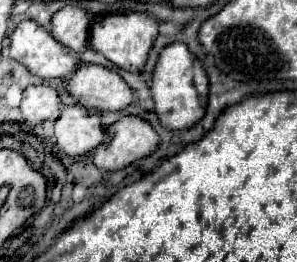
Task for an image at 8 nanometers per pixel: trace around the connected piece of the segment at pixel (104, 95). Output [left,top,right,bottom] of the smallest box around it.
[66,65,138,111]

